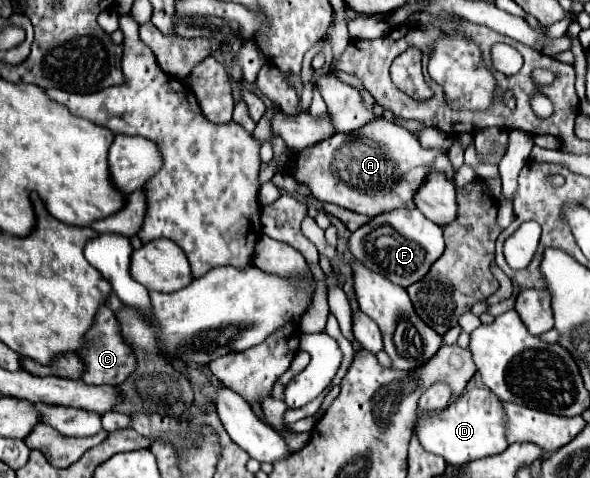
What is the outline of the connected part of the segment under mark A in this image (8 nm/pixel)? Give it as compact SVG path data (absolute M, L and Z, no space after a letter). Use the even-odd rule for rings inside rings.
M376 117L376 121L364 125L364 129L356 133L334 133L314 145L308 159L304 153L296 153L294 177L298 183L310 185L314 199L322 203L334 203L354 213L376 217L378 213L388 213L392 209L414 209L416 189L432 171L440 171L452 181L454 167L446 151L424 149L412 131L398 127L386 117ZM344 143L346 153L338 157Z

